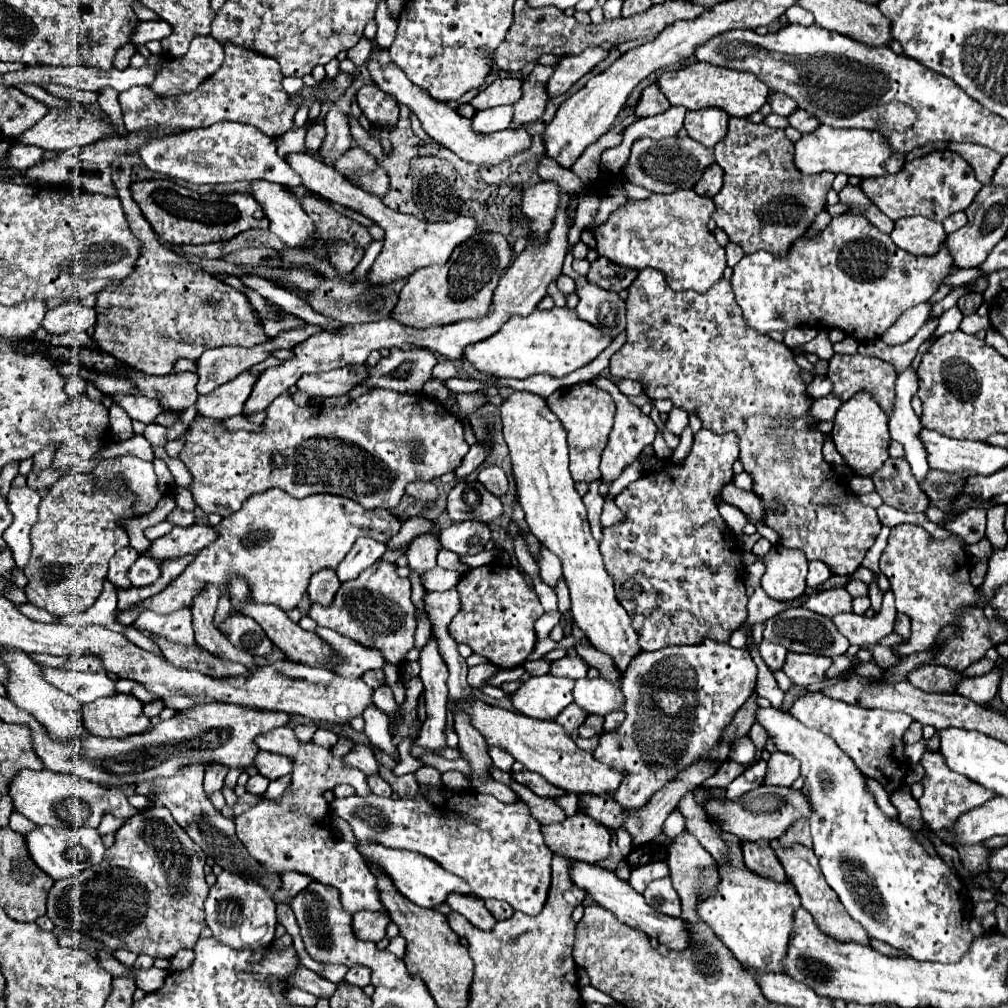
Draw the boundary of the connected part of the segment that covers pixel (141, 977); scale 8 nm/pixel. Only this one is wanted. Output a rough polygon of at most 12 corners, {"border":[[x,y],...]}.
{"border":[[157,967],[137,969],[135,981],[147,993],[163,985],[167,971]]}

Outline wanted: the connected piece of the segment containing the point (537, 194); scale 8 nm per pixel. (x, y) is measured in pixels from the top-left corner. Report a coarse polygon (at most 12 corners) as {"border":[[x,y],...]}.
{"border":[[543,181],[523,193],[523,215],[543,239],[553,225],[559,187]]}

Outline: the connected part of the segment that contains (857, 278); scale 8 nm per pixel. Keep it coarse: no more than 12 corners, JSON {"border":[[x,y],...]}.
{"border":[[859,215],[731,285],[761,335],[799,323],[875,341],[953,271]]}

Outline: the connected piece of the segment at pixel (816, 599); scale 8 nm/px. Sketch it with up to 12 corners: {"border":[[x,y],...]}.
{"border":[[847,589],[807,597],[803,607],[825,617],[851,611]]}

